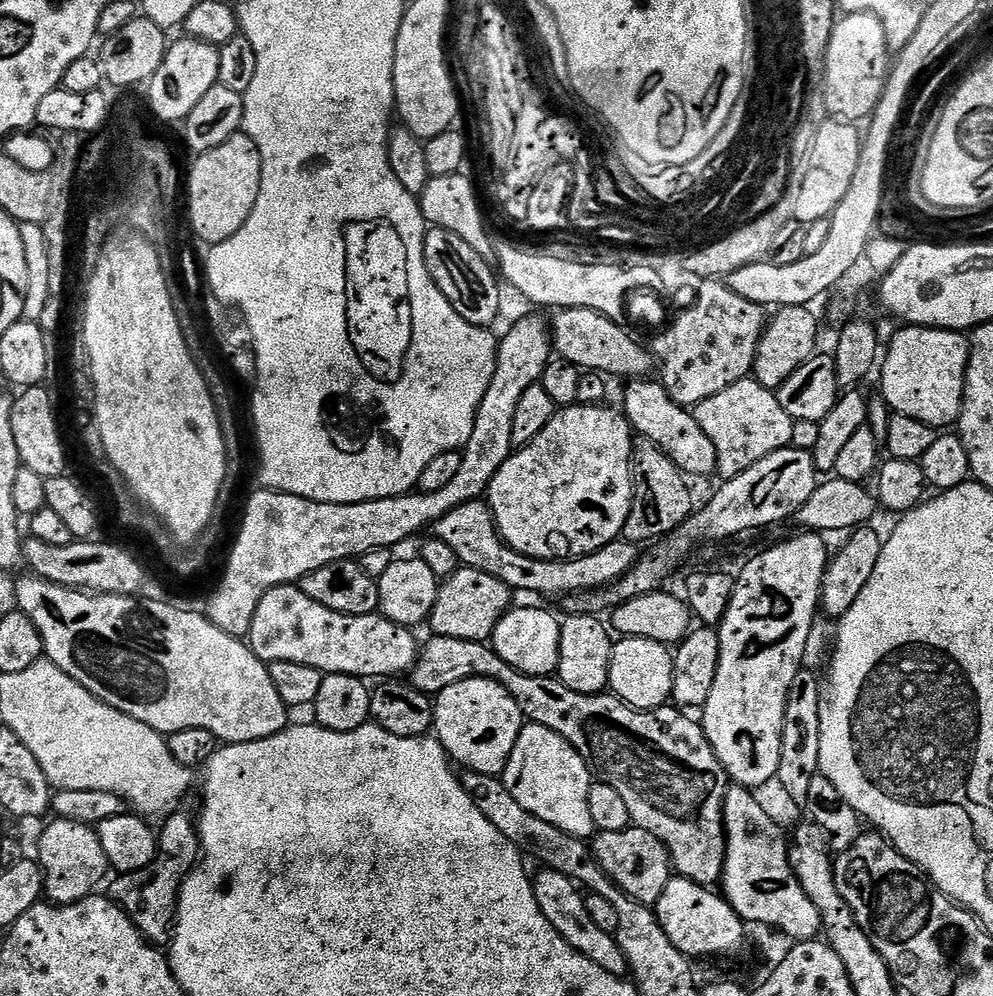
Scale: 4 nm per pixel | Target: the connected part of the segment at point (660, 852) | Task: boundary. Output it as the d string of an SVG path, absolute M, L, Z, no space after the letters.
M630 826L621 832L600 832L591 841L590 847L595 863L599 864L601 870L615 882L625 896L640 904L655 906L658 898L662 898L662 890L666 890L666 882L674 875L664 844L654 838L654 834L641 828Z

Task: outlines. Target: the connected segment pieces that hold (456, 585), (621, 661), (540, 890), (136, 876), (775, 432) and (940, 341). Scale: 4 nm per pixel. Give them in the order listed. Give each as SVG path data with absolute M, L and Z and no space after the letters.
M462 566L439 585L430 617L431 631L437 636L470 642L491 641L498 622L513 607L512 596L513 589L508 588L506 582L498 582L498 578L490 574L482 574L482 570Z
M633 636L617 639L612 646L608 688L619 700L641 712L663 708L672 694L672 658L673 653L667 644Z
M540 870L540 873L535 873L532 889L534 898L538 898L538 906L542 906L542 914L546 914L546 922L550 922L550 926L554 926L554 930L558 930L558 934L570 942L578 954L590 958L594 966L602 966L602 970L612 976L623 977L629 971L628 960L622 954L615 935L598 930L598 926L590 922L590 914L584 905L585 897L580 896L581 889L571 876Z
M173 811L163 821L164 836L162 832L158 840L156 858L150 862L150 866L117 875L116 884L109 883L109 888L106 888L110 899L131 918L137 930L144 935L144 939L153 946L164 946L171 941L180 888L202 855L197 821L193 817L191 820L186 813L180 811Z
M745 378L726 386L722 394L706 398L695 405L694 415L698 426L710 438L716 451L716 471L724 480L750 470L754 462L762 462L766 454L782 450L791 445L794 421L786 410L782 410L779 395L773 389L762 386L755 378Z
M904 326L901 329L883 353L878 368L879 395L893 413L914 418L937 430L947 429L944 428L947 424L955 425L964 401L969 337L950 328Z

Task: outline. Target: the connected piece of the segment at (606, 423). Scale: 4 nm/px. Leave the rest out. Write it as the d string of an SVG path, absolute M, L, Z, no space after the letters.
M579 402L561 407L556 416L550 418L546 430L542 430L542 434L538 434L538 438L534 438L525 448L513 451L508 461L498 470L498 474L494 474L486 493L486 503L492 510L492 517L496 520L496 528L500 531L500 537L518 554L539 560L570 560L577 556L588 556L623 533L626 518L632 509L632 441L634 433L632 425L628 423L626 417L617 409L615 412L614 409L608 407Z

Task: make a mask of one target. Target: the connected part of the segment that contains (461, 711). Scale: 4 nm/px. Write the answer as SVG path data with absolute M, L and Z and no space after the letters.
M470 678L454 682L454 686L446 686L446 690L434 697L432 719L435 739L440 741L444 751L459 767L461 764L461 769L497 778L503 777L504 767L508 765L508 759L514 750L514 742L518 742L518 734L526 723L524 715L518 710L518 702L514 702L512 695L498 682L482 678Z

